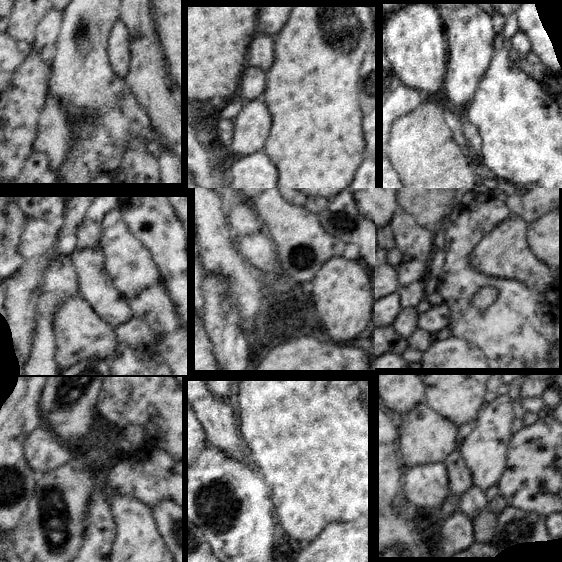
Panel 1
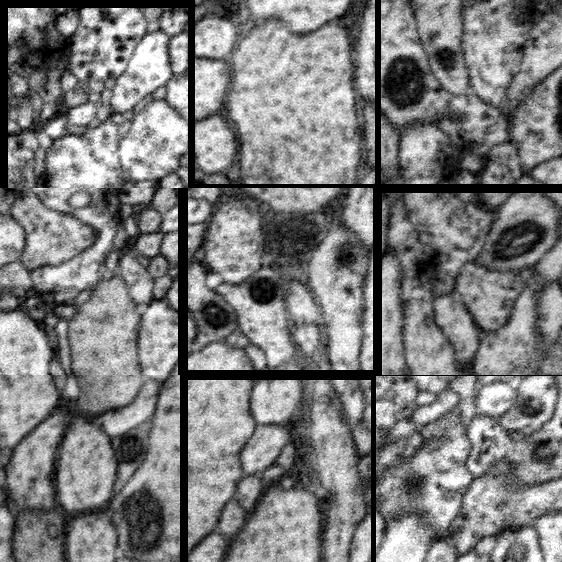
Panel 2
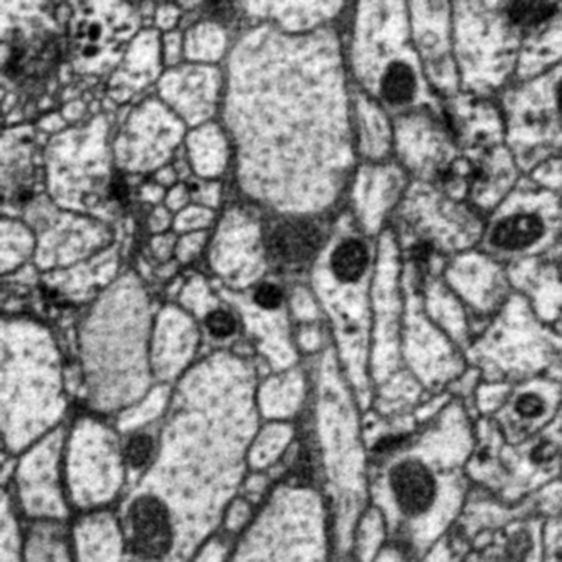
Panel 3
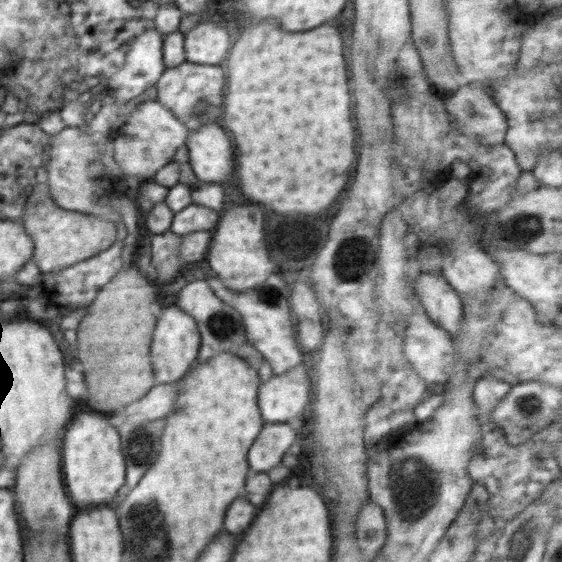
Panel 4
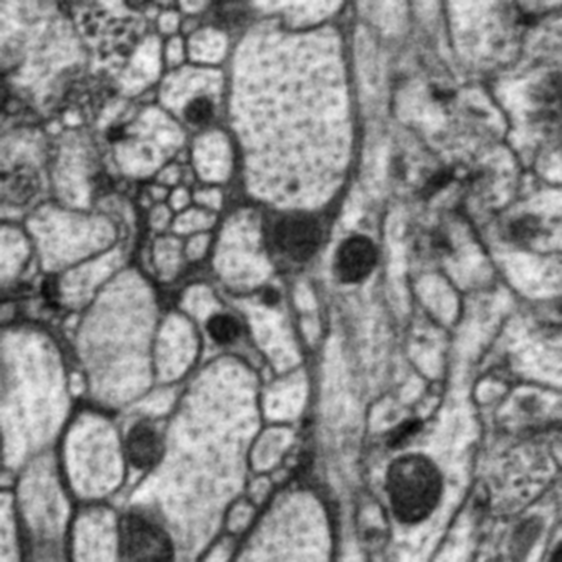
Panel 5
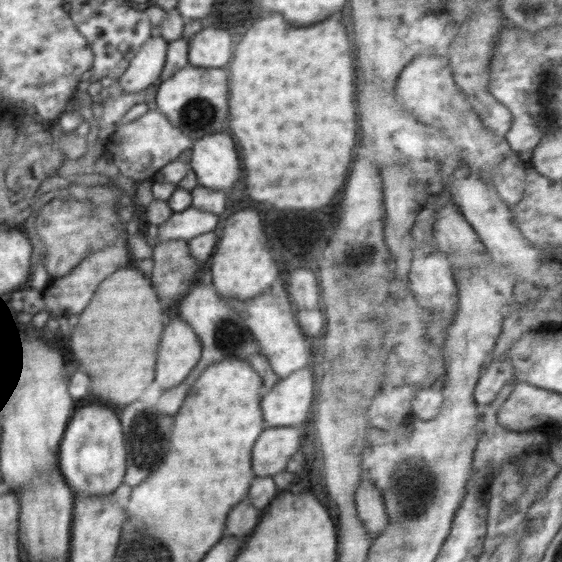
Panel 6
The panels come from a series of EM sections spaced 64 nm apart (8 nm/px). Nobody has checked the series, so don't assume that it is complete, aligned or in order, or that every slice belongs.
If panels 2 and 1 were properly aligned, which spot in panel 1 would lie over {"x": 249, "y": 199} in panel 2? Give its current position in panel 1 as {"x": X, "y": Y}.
{"x": 339, "y": 341}

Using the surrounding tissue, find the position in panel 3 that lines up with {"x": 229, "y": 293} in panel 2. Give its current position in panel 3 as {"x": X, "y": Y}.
{"x": 231, "y": 298}

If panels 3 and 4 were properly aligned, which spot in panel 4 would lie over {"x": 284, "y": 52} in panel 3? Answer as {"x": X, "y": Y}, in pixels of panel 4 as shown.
{"x": 284, "y": 52}

